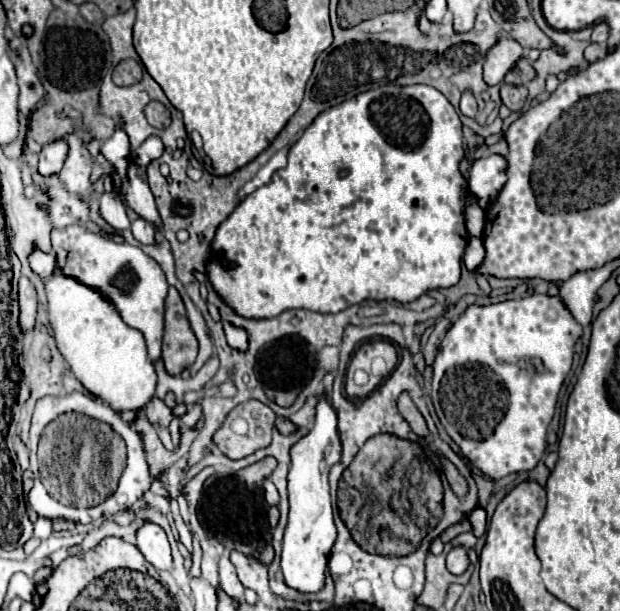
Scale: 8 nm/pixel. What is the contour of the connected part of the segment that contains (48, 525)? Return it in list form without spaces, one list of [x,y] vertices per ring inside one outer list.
[[[39,517],[34,523],[33,535],[35,538],[41,541],[47,539],[52,534],[52,532],[53,529],[51,520],[44,517]]]

